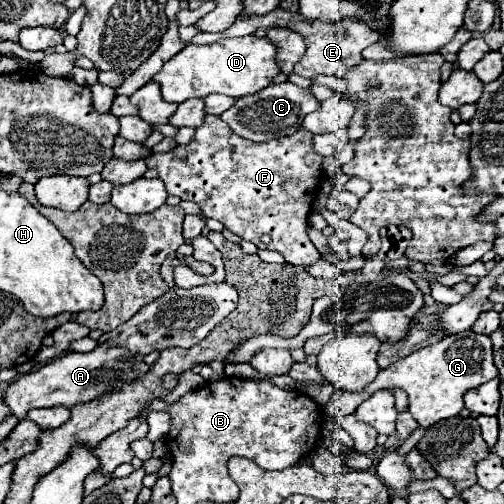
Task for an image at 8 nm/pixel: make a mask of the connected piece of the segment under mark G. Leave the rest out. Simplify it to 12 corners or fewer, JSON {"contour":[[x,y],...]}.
{"contour":[[447,336],[381,370],[362,392],[335,388],[329,418],[403,388],[419,428],[453,418],[493,380],[489,336]]}

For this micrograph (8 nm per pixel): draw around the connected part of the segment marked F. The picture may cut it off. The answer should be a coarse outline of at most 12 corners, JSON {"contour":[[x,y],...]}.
{"contour":[[207,116],[145,158],[165,190],[287,264],[323,178],[313,134],[251,142]]}

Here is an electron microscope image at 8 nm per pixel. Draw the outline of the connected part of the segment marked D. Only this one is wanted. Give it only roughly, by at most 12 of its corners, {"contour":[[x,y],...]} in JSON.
{"contour":[[267,38],[187,44],[153,76],[165,102],[241,98],[279,74]]}

